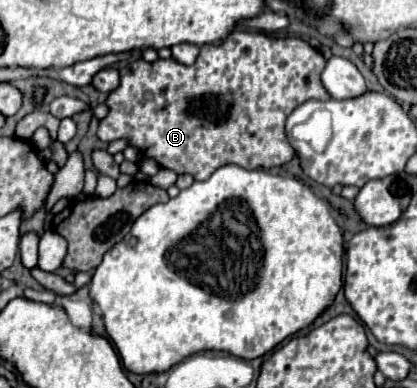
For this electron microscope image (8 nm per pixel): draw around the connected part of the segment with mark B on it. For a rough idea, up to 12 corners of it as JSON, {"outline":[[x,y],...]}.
{"outline":[[302,38],[120,68],[100,120],[176,174],[270,170],[330,98]]}

